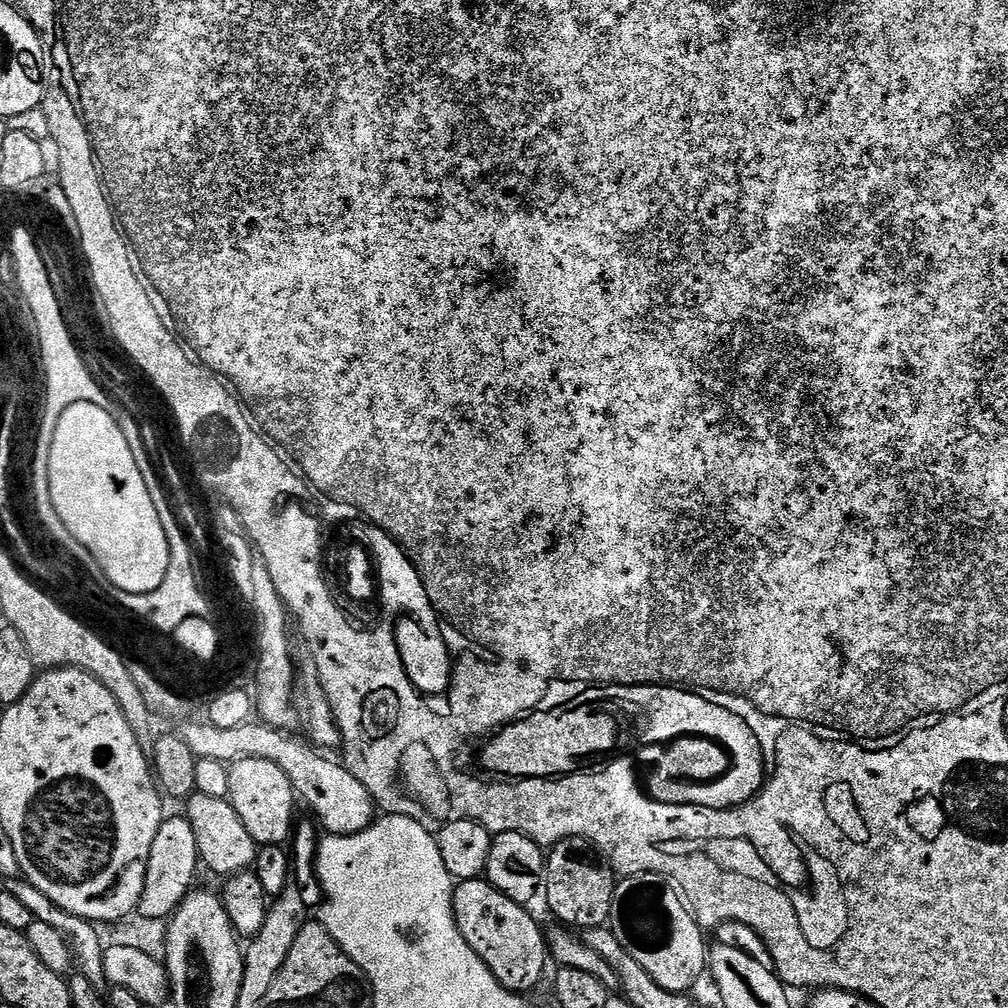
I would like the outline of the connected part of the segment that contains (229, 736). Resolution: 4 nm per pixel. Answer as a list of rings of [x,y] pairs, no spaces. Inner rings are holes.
[[[251,718],[242,725],[227,728],[209,722],[194,723],[185,723],[182,735],[198,758],[214,758],[214,762],[222,762],[229,766],[237,764],[240,760],[274,762],[280,767],[282,774],[290,778],[297,797],[303,803],[305,800],[316,811],[315,819],[325,833],[333,836],[358,834],[377,819],[378,805],[373,800],[370,790],[362,782],[358,782],[358,778],[354,778],[347,763],[339,759],[331,760],[328,757],[331,755],[325,754],[315,743],[307,739],[299,740],[299,735],[278,729],[256,718]]]

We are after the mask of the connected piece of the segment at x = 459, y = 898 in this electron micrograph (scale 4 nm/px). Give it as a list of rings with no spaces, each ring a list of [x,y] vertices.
[[[487,879],[461,880],[452,893],[452,913],[466,942],[479,954],[503,988],[517,994],[528,994],[540,984],[544,967],[550,964],[545,933],[536,920],[506,892],[499,892]]]

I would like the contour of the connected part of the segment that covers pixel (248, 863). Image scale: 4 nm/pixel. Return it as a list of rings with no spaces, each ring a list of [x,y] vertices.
[[[196,792],[187,797],[186,804],[186,815],[190,826],[194,826],[196,848],[200,851],[203,867],[205,864],[221,878],[227,878],[236,875],[237,872],[247,872],[255,865],[258,845],[250,830],[246,830],[242,818],[238,818],[231,800],[210,798],[210,794]]]

